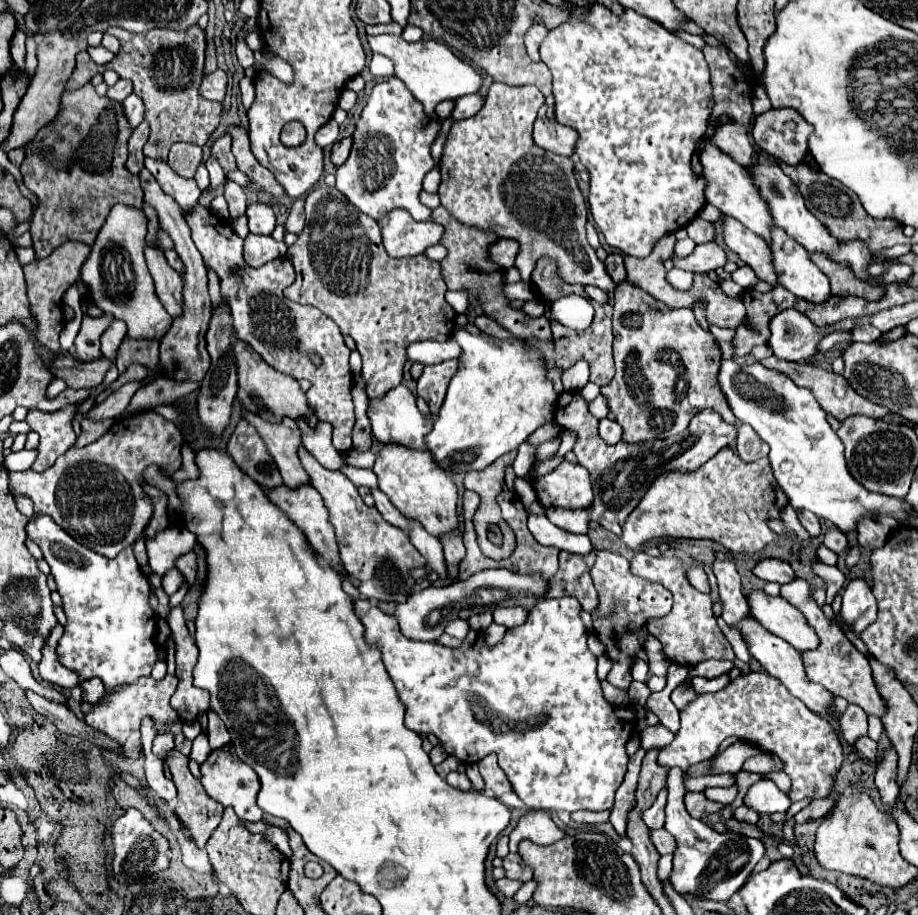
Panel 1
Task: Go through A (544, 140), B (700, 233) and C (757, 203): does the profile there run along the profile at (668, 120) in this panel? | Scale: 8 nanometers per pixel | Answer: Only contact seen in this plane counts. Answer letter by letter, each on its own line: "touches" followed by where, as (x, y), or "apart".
A: touches (570, 127)
B: touches (690, 220)
C: touches (706, 186)

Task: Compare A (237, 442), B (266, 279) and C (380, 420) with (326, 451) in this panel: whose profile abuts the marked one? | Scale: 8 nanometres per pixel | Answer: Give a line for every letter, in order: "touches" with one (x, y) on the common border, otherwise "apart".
A: apart
B: touches (331, 435)
C: apart

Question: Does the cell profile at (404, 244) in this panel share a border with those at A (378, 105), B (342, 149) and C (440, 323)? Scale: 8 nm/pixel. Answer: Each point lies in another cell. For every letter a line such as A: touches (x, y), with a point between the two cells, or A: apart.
A: touches (408, 211)
B: apart
C: touches (388, 252)

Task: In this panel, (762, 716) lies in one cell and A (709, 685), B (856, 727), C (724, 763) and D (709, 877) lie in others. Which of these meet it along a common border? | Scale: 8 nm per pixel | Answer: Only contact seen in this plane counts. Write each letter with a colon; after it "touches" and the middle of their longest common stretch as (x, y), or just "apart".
A: touches (713, 691)
B: touches (839, 731)
C: touches (754, 745)
D: touches (678, 766)

